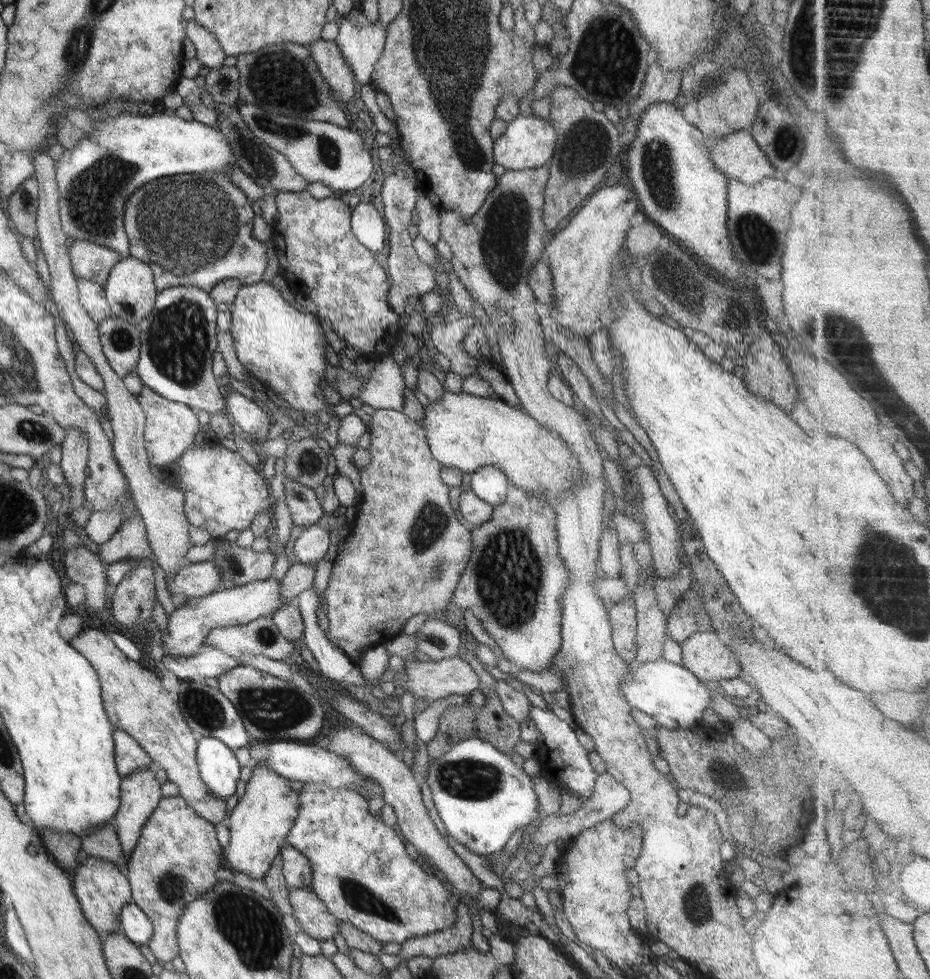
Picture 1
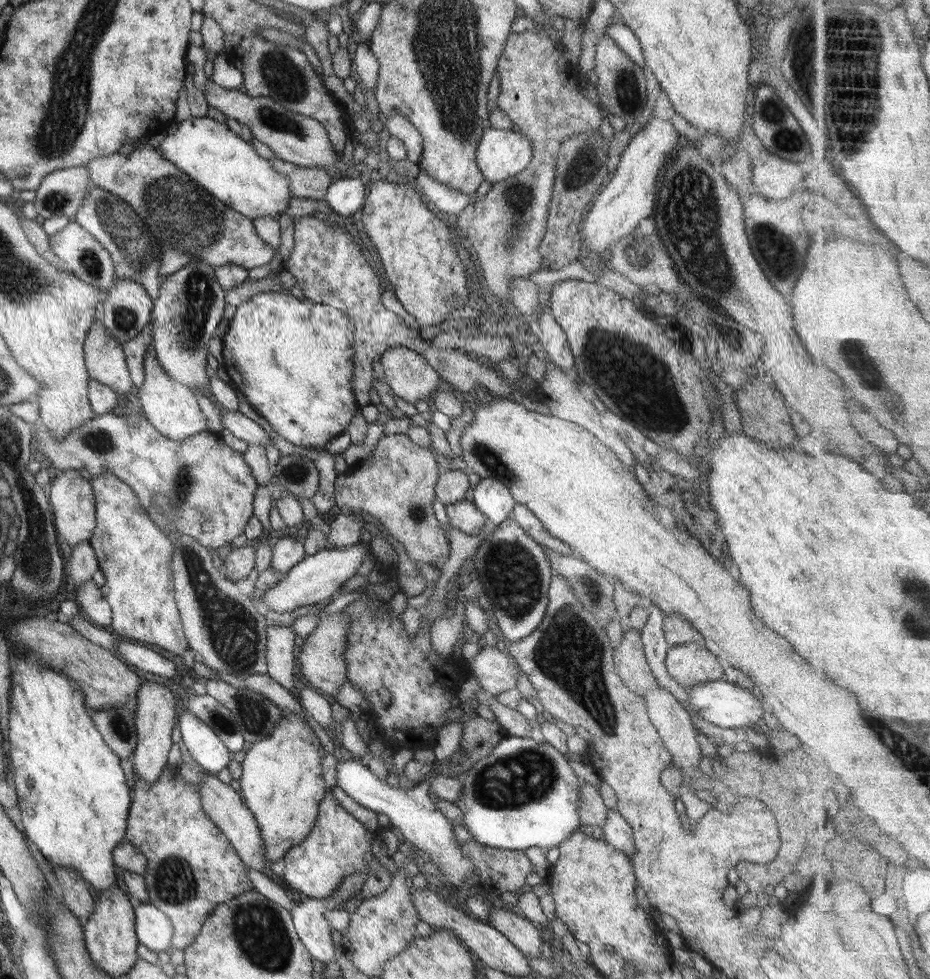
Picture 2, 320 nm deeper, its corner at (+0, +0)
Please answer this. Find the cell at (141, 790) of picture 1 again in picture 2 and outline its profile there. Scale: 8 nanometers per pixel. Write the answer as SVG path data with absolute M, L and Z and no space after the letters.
M143 681L136 690L134 702L134 729L136 732L136 746L130 758L133 772L146 783L157 780L161 769L165 766L167 754L172 745L171 733L176 718L176 697L162 684Z

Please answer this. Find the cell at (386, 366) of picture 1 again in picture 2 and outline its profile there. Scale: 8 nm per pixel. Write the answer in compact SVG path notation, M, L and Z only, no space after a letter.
M403 345L387 347L380 363L383 381L396 398L414 405L418 400L430 401L437 390L440 376L414 350Z

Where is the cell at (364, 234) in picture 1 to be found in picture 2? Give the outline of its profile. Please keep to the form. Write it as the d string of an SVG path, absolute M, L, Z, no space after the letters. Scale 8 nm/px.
M345 174L345 177L331 183L323 200L329 205L335 216L343 220L343 216L353 214L362 207L368 187L356 174Z

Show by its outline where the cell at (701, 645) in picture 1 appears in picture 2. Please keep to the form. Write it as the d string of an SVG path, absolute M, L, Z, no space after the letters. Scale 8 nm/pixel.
M695 642L670 646L664 665L668 675L684 689L723 678L716 656L703 644Z

